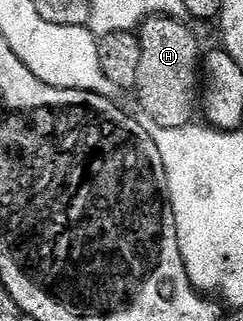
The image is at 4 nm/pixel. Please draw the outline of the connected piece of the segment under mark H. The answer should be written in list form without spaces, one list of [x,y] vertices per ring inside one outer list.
[[[152,16],[138,29],[142,46],[142,62],[138,66],[138,82],[134,95],[140,99],[140,112],[154,118],[163,128],[184,128],[193,123],[198,112],[198,101],[202,96],[202,51],[196,36],[187,28],[184,20],[174,20],[171,16]]]

